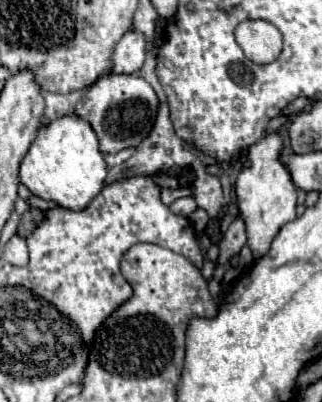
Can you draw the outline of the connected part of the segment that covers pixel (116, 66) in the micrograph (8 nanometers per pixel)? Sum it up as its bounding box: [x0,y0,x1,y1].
[113,32,147,74]

